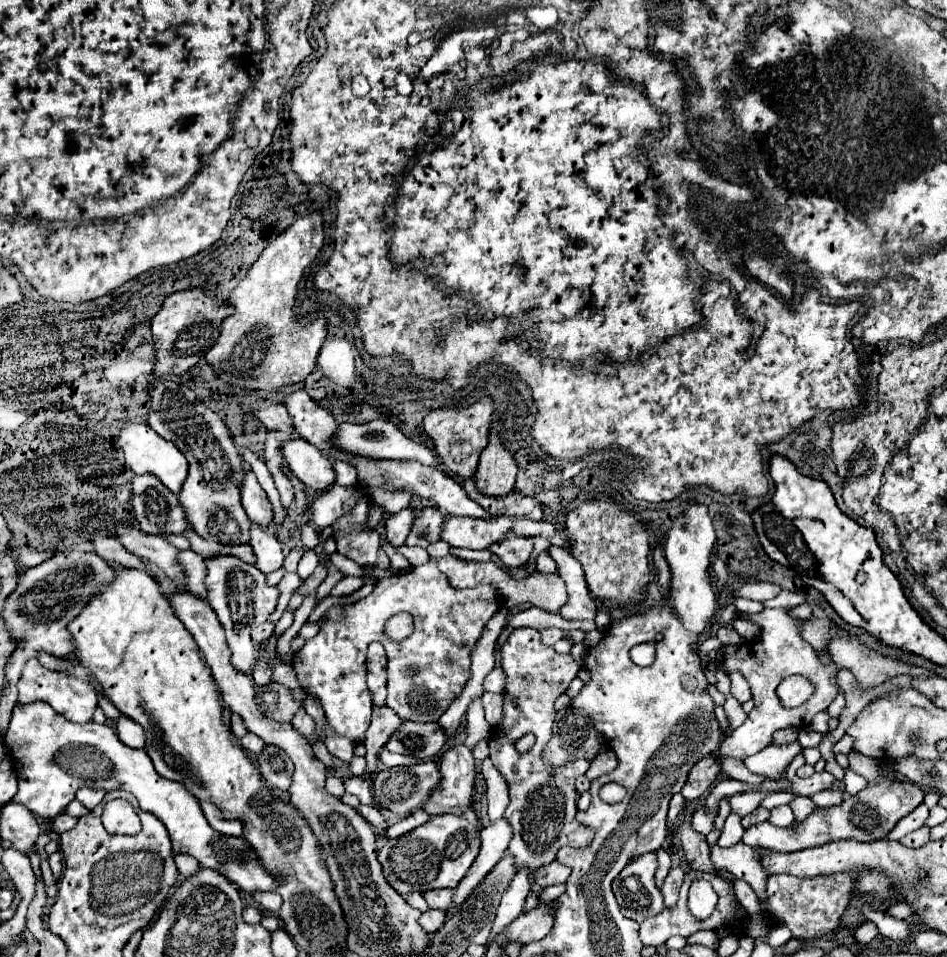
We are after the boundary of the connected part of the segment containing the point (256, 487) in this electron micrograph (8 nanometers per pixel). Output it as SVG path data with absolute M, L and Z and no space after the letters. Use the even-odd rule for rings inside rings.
M245 473L241 501L243 501L243 507L245 507L251 523L259 525L261 529L269 529L269 525L273 521L271 503L269 503L267 493L261 489L261 485L257 483L253 473Z

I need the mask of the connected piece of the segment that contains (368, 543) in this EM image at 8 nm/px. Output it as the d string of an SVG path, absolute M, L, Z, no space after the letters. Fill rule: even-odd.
M363 495L351 513L343 515L333 525L333 535L337 539L337 551L361 567L375 565L379 553L379 535L365 529L369 513L369 499Z

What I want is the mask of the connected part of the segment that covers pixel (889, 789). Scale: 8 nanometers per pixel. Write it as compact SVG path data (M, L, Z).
M857 751L849 753L849 767L863 775L869 785L853 795L847 797L841 805L829 807L829 809L815 809L807 819L795 821L791 827L775 827L769 821L757 823L749 827L743 835L745 845L751 847L765 847L765 849L779 849L779 851L799 851L805 847L817 847L825 845L829 841L839 841L839 839L859 839L859 841L875 841L883 839L899 819L909 815L915 807L923 803L925 789L911 783L911 781L893 781L893 779L883 779L881 777L881 767L877 765L875 759L869 759L865 755L859 755Z

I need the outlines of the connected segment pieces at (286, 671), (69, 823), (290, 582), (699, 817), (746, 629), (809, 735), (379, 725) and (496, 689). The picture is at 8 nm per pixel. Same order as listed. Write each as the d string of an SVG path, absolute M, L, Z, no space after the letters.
M275 659L273 665L275 665L275 671L273 671L273 681L275 681L275 683L289 685L289 687L293 687L295 693L305 693L305 691L299 687L299 681L295 679L295 671L293 671L291 665L283 665L279 659Z
M67 813L57 815L57 817L53 819L53 831L55 831L57 835L61 835L61 833L73 829L73 827L77 825L77 821L79 821L77 817L71 817L71 815L67 815Z
M286 573L283 576L281 583L279 583L279 587L281 587L281 597L278 599L275 615L271 615L271 619L269 619L273 625L277 625L277 621L279 621L279 617L281 617L286 610L294 590L297 589L302 582L302 579L297 573Z
M699 809L699 811L695 811L695 813L693 813L691 829L693 829L693 831L697 831L701 837L707 837L707 835L709 835L709 831L713 829L713 821L715 821L715 817L711 817L711 815L707 815L703 809Z
M743 617L735 619L735 621L733 621L733 627L735 627L737 633L739 633L743 639L747 639L747 641L753 640L759 631L759 625L757 625L757 623L753 623L753 621L749 621L749 619L743 619Z
M809 727L801 729L799 743L801 743L801 747L815 747L815 745L819 745L819 735L815 731L811 731Z
M373 705L373 715L371 715L371 725L367 729L365 735L365 747L367 747L367 773L373 773L377 769L377 751L387 743L387 737L391 737L391 733L395 731L395 727L399 727L399 723L403 723L399 719L399 715L389 709L387 705Z
M495 667L487 677L485 677L485 691L493 693L503 693L503 683L505 683L505 673L501 667Z

